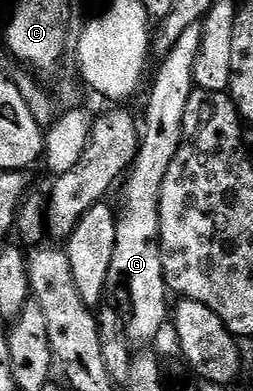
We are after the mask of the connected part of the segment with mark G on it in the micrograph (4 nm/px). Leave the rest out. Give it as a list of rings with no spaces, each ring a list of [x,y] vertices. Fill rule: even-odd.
[[[193,24],[184,30],[180,42],[166,52],[162,66],[154,78],[154,85],[146,96],[146,117],[140,120],[140,139],[138,153],[128,175],[125,177],[126,189],[122,192],[122,210],[117,211],[116,250],[112,250],[111,281],[126,291],[126,300],[130,303],[130,316],[126,320],[126,337],[134,346],[150,346],[168,324],[168,289],[164,278],[162,248],[158,244],[160,216],[158,202],[168,166],[178,153],[184,130],[184,110],[188,110],[194,93],[194,71],[196,54],[200,54],[200,42],[204,28],[202,24]]]

